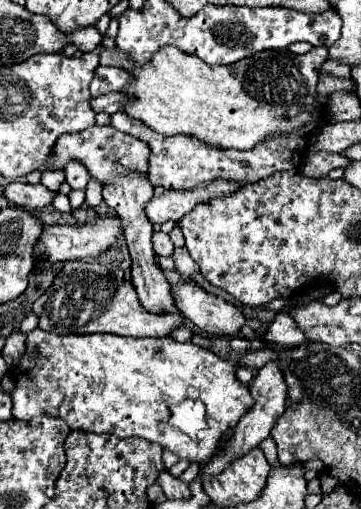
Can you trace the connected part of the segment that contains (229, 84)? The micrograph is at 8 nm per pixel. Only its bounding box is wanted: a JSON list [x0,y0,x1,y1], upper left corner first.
[100,47,328,149]

